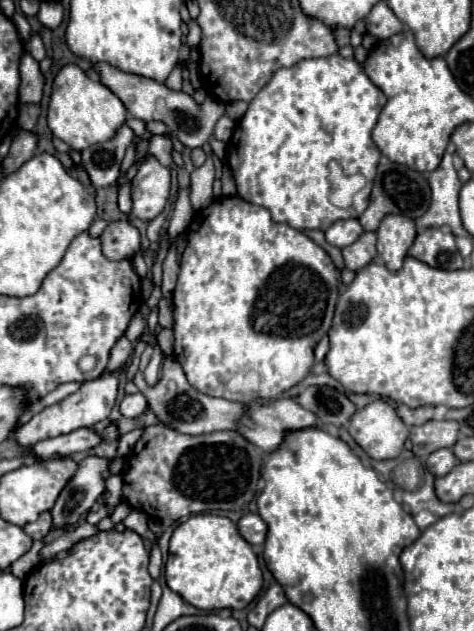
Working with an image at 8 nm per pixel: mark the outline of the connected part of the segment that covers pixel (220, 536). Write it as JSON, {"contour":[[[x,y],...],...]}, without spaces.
{"contour":[[[193,515],[183,521],[171,535],[169,559],[165,563],[165,581],[167,587],[179,593],[187,603],[197,609],[217,611],[217,609],[245,609],[261,591],[261,569],[251,545],[239,535],[237,525],[221,515]]]}

